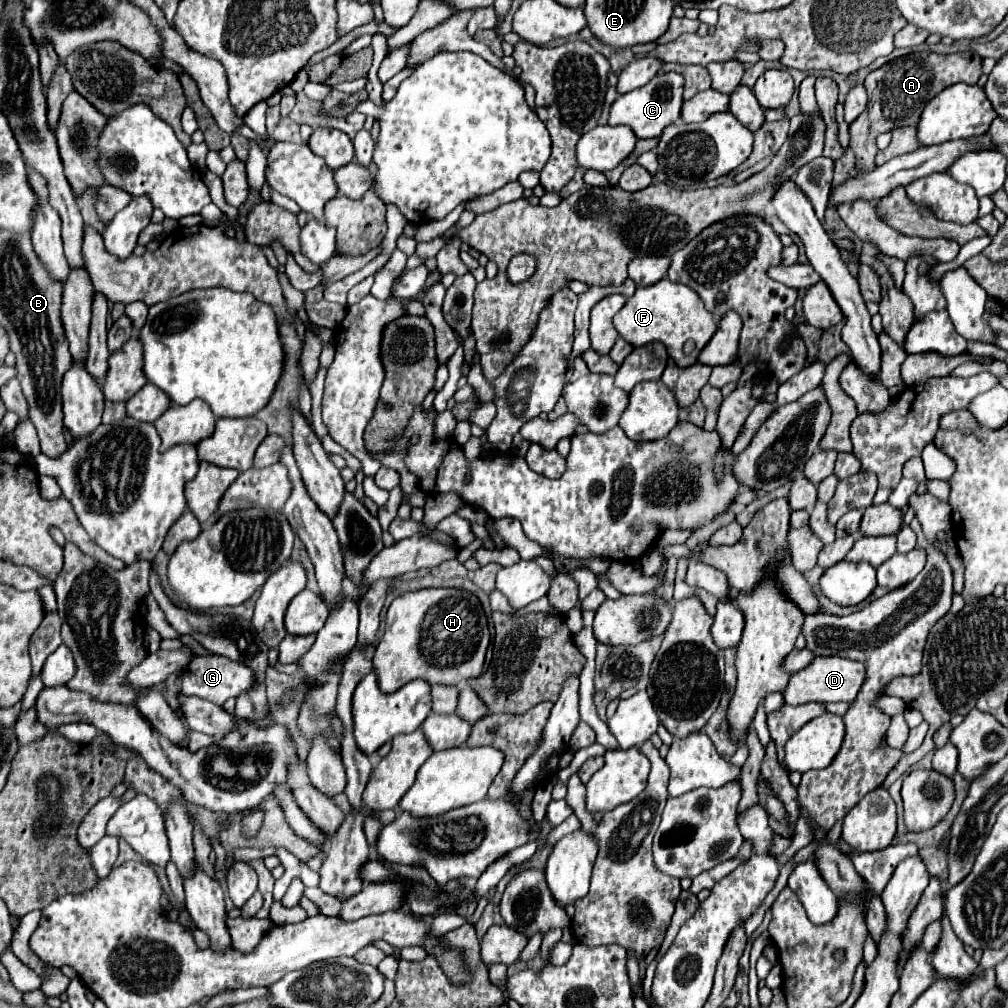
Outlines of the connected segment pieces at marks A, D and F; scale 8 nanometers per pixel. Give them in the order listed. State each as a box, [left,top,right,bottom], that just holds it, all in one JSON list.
[[850,51,980,173],[784,657,866,705],[614,277,718,367]]

